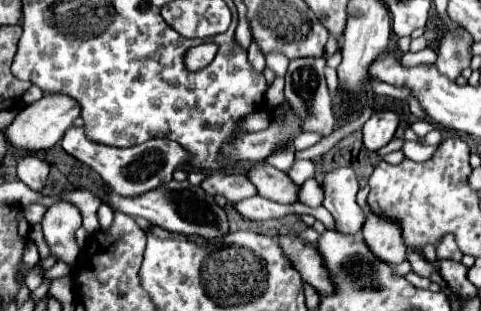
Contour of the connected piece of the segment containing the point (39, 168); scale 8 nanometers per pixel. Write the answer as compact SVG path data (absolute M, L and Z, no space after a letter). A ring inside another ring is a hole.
M20 153L20 157L16 159L16 169L18 179L34 191L42 189L48 179L48 163L32 153Z

